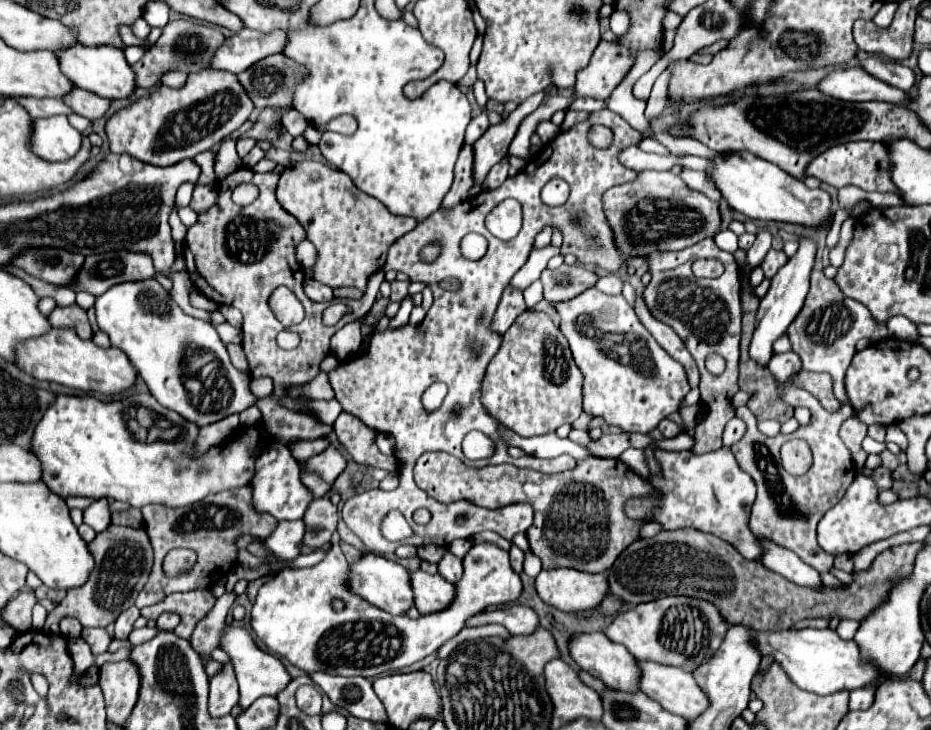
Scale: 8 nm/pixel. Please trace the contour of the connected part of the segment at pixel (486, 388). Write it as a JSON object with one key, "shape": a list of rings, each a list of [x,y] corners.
{"shape":[[[522,312],[516,324],[504,334],[498,354],[488,364],[482,382],[482,404],[486,410],[500,420],[506,428],[514,430],[518,436],[540,436],[554,432],[562,424],[572,424],[582,412],[582,372],[574,364],[571,350],[564,334],[552,324],[544,312]]]}

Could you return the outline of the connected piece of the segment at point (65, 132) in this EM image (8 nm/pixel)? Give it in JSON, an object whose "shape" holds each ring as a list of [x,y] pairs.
{"shape":[[[50,116],[32,120],[30,148],[48,162],[64,162],[72,158],[82,142],[82,134],[70,126],[66,116]]]}

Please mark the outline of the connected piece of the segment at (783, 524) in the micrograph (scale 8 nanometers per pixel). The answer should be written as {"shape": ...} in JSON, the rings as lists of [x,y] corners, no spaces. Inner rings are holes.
{"shape":[[[786,352],[786,354],[774,354],[772,360],[768,362],[768,370],[776,376],[776,380],[780,385],[784,385],[781,390],[782,399],[793,406],[810,406],[812,408],[812,424],[806,428],[798,428],[794,434],[788,436],[776,436],[776,438],[766,438],[758,428],[756,428],[756,416],[746,408],[738,408],[736,416],[742,418],[748,426],[746,434],[742,436],[742,440],[738,440],[732,446],[732,454],[736,456],[738,464],[742,470],[746,470],[758,488],[758,496],[756,502],[752,506],[752,516],[750,516],[750,530],[756,536],[768,538],[776,544],[780,544],[782,548],[792,550],[796,556],[800,556],[800,560],[804,560],[806,564],[810,564],[812,568],[816,568],[818,572],[830,572],[832,570],[832,562],[834,558],[828,556],[816,542],[816,526],[822,520],[822,516],[844,496],[844,492],[848,490],[848,486],[852,484],[854,476],[856,476],[856,468],[852,464],[852,456],[848,452],[848,448],[844,446],[844,442],[838,436],[840,424],[852,416],[852,408],[850,406],[842,406],[838,412],[826,412],[820,402],[806,390],[800,390],[791,383],[788,378],[792,374],[796,374],[800,370],[800,358],[794,352]],[[790,438],[800,438],[806,440],[814,462],[810,466],[810,470],[804,476],[790,476],[780,462],[780,446],[790,440]]]}

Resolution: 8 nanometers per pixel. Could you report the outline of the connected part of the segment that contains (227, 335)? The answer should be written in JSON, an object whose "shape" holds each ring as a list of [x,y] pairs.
{"shape":[[[228,322],[218,324],[218,326],[216,326],[216,332],[218,332],[218,336],[220,336],[220,340],[222,340],[224,344],[228,344],[228,342],[240,342],[240,338],[242,338],[242,332],[240,332],[238,328],[230,326]]]}

